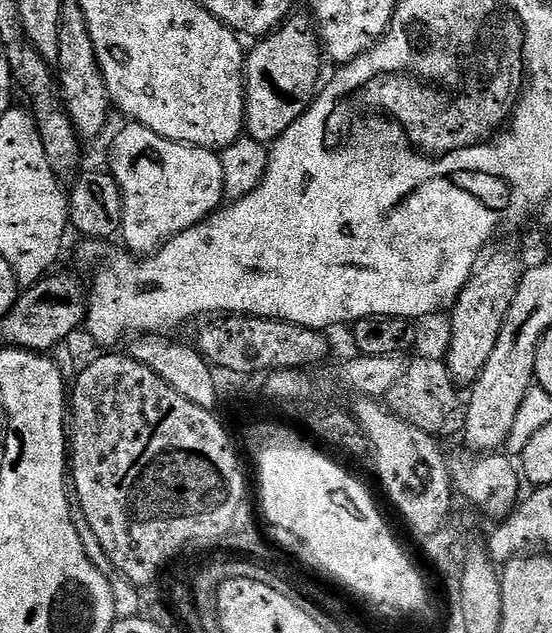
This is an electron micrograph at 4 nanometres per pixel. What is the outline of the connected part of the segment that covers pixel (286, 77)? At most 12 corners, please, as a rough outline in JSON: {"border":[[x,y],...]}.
{"border":[[307,16],[246,57],[244,128],[281,137],[321,84]]}

